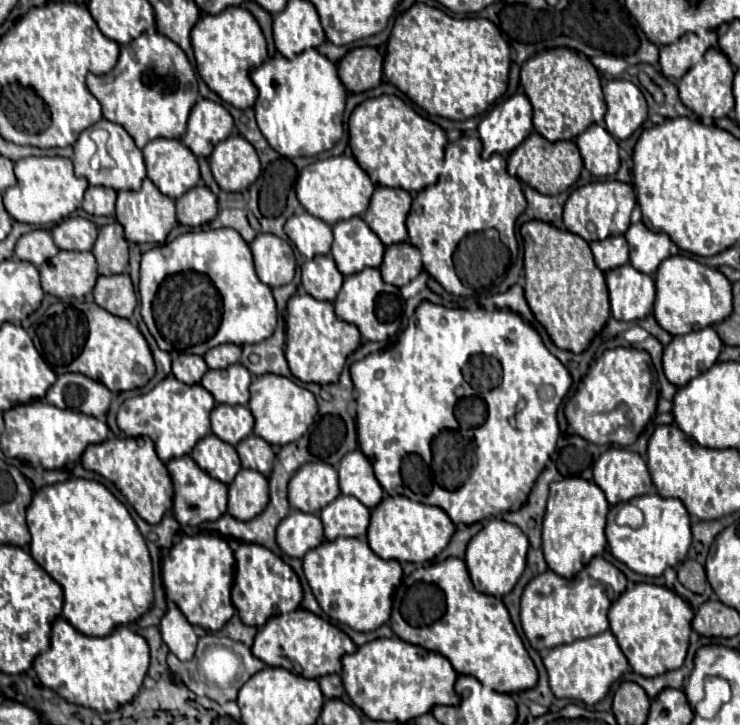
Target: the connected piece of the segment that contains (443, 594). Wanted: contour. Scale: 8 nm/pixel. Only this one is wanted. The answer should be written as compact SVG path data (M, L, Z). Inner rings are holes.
M459 558L421 566L405 578L393 598L391 630L405 642L445 656L457 674L477 678L485 688L515 694L537 684L537 668L529 658L505 604L473 588L467 566Z

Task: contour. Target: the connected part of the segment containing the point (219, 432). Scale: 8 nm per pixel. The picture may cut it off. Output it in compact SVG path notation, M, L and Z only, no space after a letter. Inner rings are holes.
M217 404L211 412L211 430L227 444L239 444L253 430L253 414L247 406Z

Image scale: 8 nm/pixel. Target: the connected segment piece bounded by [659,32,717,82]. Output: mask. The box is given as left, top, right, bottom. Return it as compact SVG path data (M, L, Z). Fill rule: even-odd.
M703 32L699 36L689 34L681 36L677 42L661 46L659 66L661 74L673 82L681 80L681 76L705 54L705 50L717 46L715 32Z

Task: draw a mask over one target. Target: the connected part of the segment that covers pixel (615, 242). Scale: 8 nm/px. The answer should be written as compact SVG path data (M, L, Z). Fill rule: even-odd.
M609 236L599 242L591 242L595 264L601 272L615 270L615 266L625 266L629 262L629 246L625 236Z

